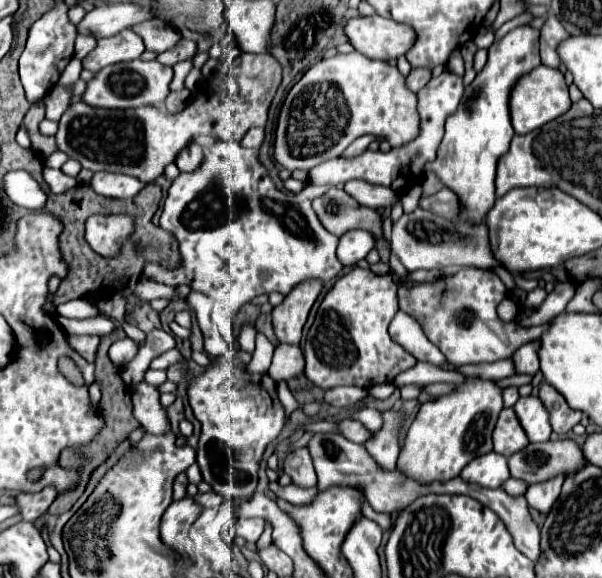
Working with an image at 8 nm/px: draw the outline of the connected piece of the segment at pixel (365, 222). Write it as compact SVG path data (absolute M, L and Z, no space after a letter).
M330 188L324 196L316 198L312 202L312 206L314 206L314 212L318 214L322 226L336 236L342 236L344 232L348 232L352 228L370 230L376 236L376 248L380 252L382 262L388 262L390 248L382 240L382 220L376 214L376 210L370 208L366 212L366 208L358 206L358 202L352 200L340 188Z

